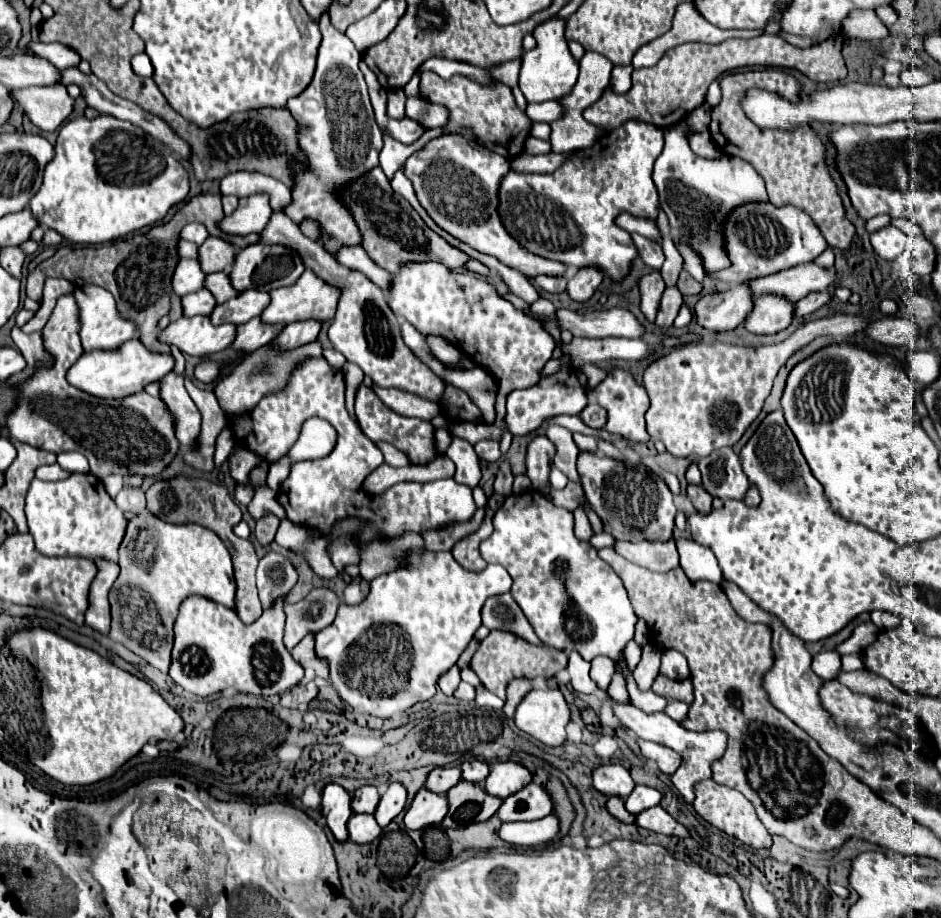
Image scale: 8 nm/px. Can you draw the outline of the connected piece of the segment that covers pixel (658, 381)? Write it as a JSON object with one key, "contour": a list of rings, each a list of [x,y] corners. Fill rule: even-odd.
{"contour":[[[855,314],[821,318],[799,328],[791,338],[773,346],[731,346],[731,344],[689,344],[675,350],[645,370],[643,384],[651,406],[645,414],[651,440],[661,440],[679,458],[707,456],[711,450],[739,442],[747,426],[759,416],[773,380],[787,358],[817,336],[847,338],[863,332],[869,322]]]}

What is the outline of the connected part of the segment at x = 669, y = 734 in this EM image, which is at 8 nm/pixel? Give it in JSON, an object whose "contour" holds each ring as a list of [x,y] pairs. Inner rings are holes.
{"contour":[[[607,698],[613,704],[613,712],[615,716],[629,728],[633,730],[639,738],[643,740],[651,740],[657,744],[662,744],[671,748],[681,755],[683,764],[679,766],[679,772],[675,772],[671,776],[675,788],[679,790],[679,794],[685,798],[685,802],[693,802],[695,800],[695,784],[701,780],[711,778],[711,764],[719,758],[723,758],[725,754],[725,746],[727,746],[727,734],[723,730],[711,730],[711,732],[691,732],[685,730],[677,720],[673,720],[671,716],[667,716],[665,712],[653,712],[647,714],[643,710],[639,710],[637,706],[633,706],[631,702],[615,702],[613,698]]]}

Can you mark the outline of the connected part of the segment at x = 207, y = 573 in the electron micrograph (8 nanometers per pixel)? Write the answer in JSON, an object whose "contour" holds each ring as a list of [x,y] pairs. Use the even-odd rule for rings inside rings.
{"contour":[[[123,488],[115,502],[125,512],[131,512],[133,520],[119,548],[121,574],[109,592],[111,630],[107,636],[167,674],[171,666],[173,624],[183,598],[201,594],[219,604],[235,606],[231,556],[213,530],[199,524],[171,524],[151,514],[141,488]]]}

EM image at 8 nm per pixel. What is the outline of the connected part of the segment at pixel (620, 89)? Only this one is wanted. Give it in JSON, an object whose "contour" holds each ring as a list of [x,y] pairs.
{"contour":[[[615,66],[613,72],[611,72],[611,90],[615,94],[623,94],[629,90],[631,86],[631,72],[633,72],[633,66]]]}

